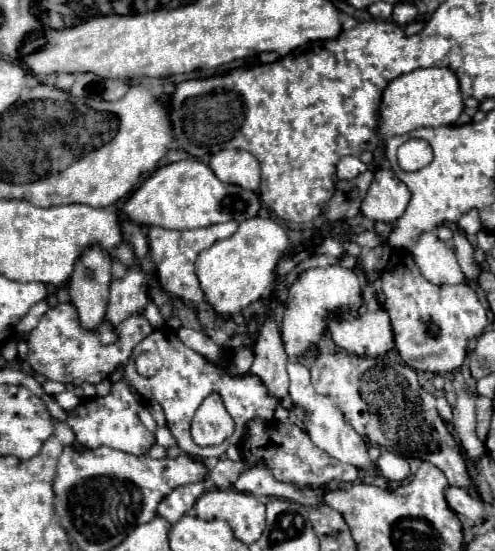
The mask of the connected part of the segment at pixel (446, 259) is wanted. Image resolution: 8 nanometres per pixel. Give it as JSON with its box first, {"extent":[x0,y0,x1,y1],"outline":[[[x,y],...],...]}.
{"extent":[410,233,464,285],"outline":[[[422,233],[418,243],[410,249],[420,273],[432,285],[464,283],[464,273],[458,267],[452,247],[440,243],[432,233]]]}

